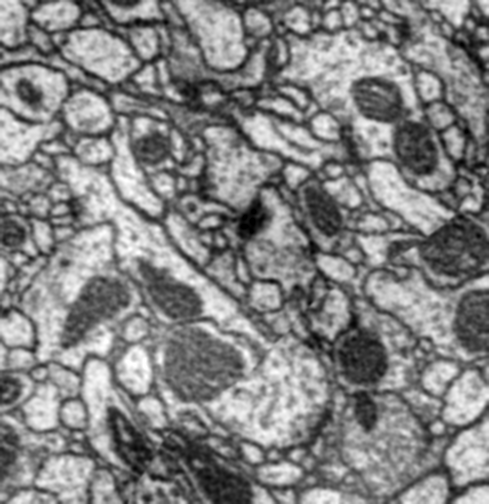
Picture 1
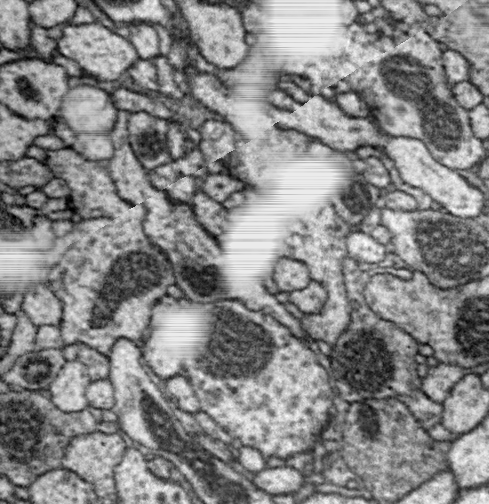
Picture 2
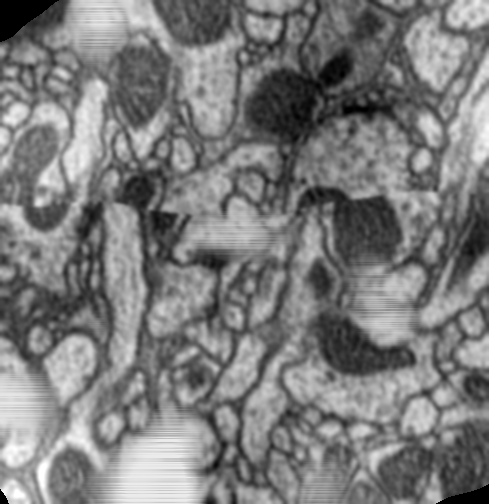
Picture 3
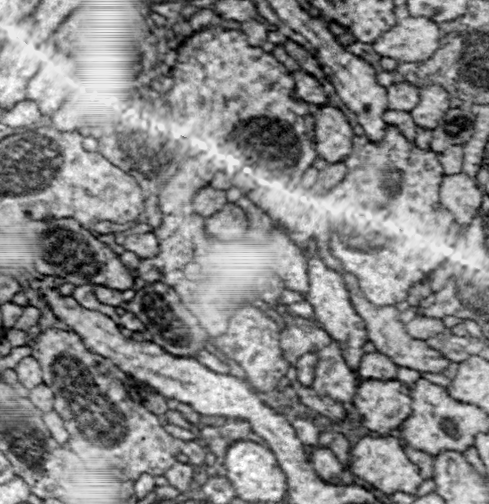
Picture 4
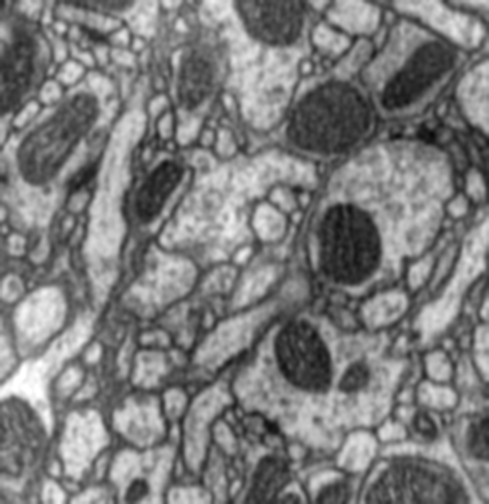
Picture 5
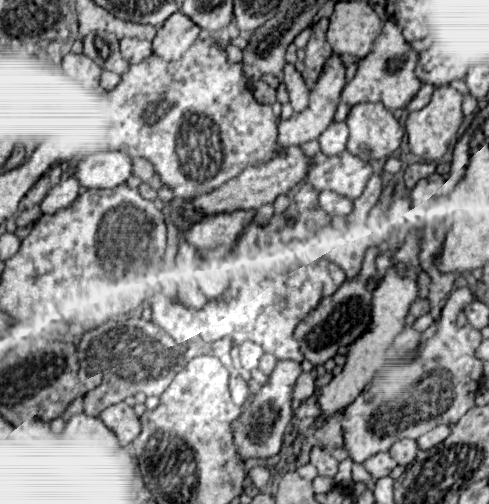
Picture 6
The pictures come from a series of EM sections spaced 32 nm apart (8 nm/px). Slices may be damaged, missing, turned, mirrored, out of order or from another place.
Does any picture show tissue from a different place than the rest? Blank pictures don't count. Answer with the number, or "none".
none

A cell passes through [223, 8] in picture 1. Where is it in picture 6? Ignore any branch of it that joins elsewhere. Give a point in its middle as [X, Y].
[472, 242]

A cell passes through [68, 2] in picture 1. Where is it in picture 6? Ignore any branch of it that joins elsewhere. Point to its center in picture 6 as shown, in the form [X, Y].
[477, 80]

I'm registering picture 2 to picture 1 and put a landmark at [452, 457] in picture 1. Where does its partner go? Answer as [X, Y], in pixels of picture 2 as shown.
[454, 462]

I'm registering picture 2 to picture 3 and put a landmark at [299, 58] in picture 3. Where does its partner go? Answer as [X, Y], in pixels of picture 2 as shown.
[398, 399]

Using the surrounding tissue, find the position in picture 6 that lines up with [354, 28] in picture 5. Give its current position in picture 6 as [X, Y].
[95, 427]

